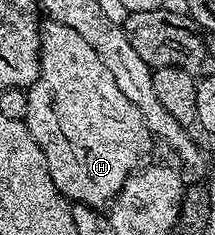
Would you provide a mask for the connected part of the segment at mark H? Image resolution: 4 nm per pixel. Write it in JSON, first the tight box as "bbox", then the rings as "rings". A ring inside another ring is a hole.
{"bbox":[23,22,154,210],"rings":[[[48,22],[41,27],[40,69],[36,75],[35,82],[28,85],[26,93],[28,101],[26,102],[26,114],[23,122],[28,128],[28,133],[34,138],[34,142],[38,142],[42,154],[46,158],[46,166],[50,170],[50,178],[57,190],[64,195],[65,200],[85,204],[97,210],[103,209],[105,206],[111,205],[113,198],[120,193],[126,181],[135,172],[140,171],[141,168],[149,163],[150,157],[148,155],[152,152],[154,137],[146,126],[146,118],[142,118],[142,114],[138,111],[138,106],[134,106],[134,102],[129,102],[126,94],[122,94],[122,90],[118,90],[118,85],[114,82],[114,74],[110,74],[110,70],[106,70],[106,66],[102,66],[102,58],[98,58],[98,54],[94,54],[94,49],[76,31],[70,30],[70,26]]]}

